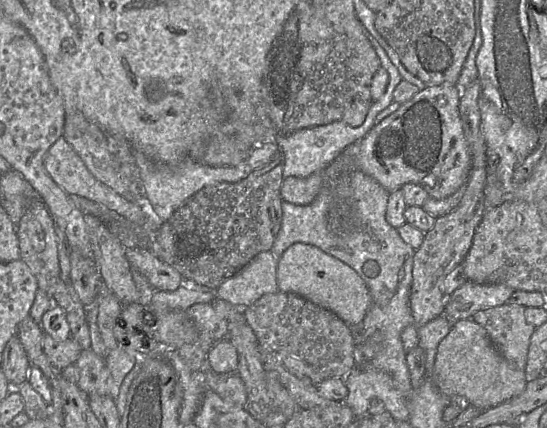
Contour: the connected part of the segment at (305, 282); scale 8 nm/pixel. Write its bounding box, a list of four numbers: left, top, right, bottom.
[277,243,372,328]

